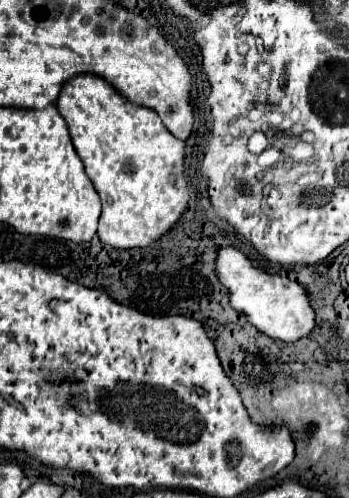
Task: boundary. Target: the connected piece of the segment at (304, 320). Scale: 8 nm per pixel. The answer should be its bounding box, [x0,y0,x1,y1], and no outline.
[214,247,314,343]

